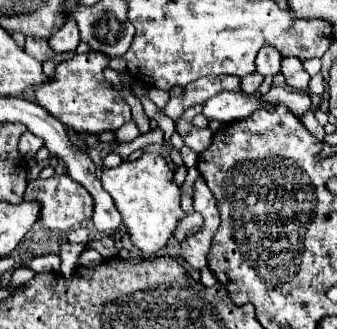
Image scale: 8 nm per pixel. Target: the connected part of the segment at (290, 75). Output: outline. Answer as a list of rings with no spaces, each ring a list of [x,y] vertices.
[[[283,58],[283,62],[281,62],[281,72],[283,72],[287,84],[289,84],[293,90],[303,90],[303,92],[307,92],[307,88],[309,88],[309,74],[303,70],[299,58]]]

